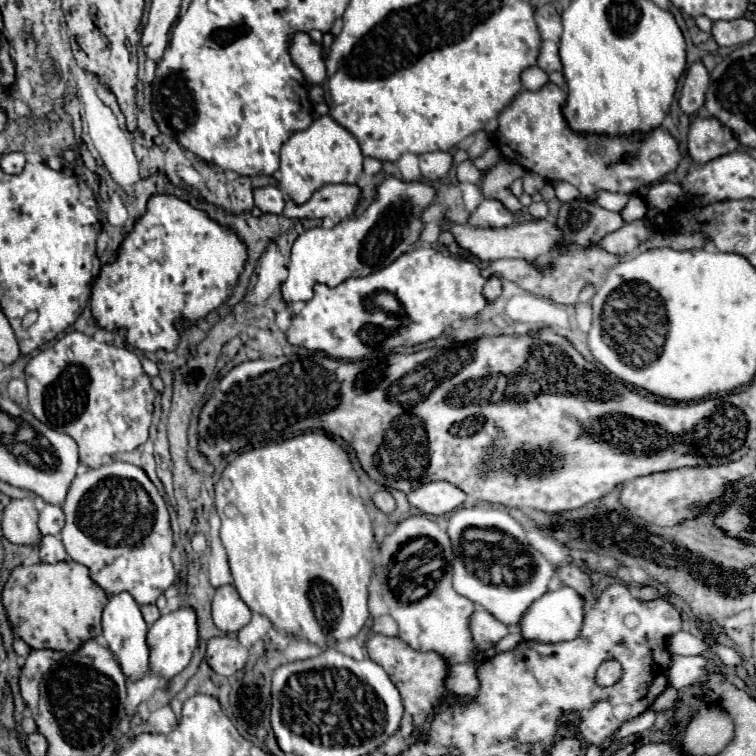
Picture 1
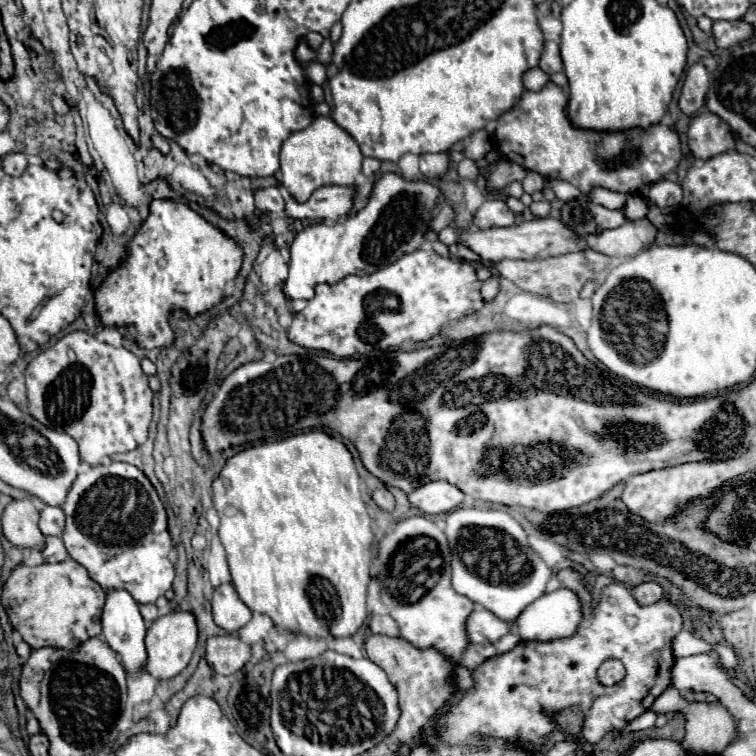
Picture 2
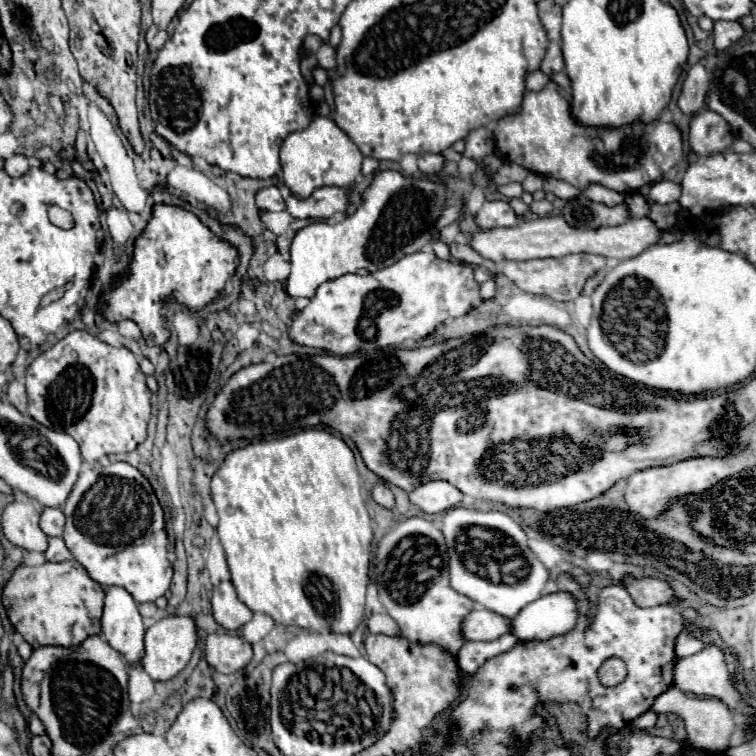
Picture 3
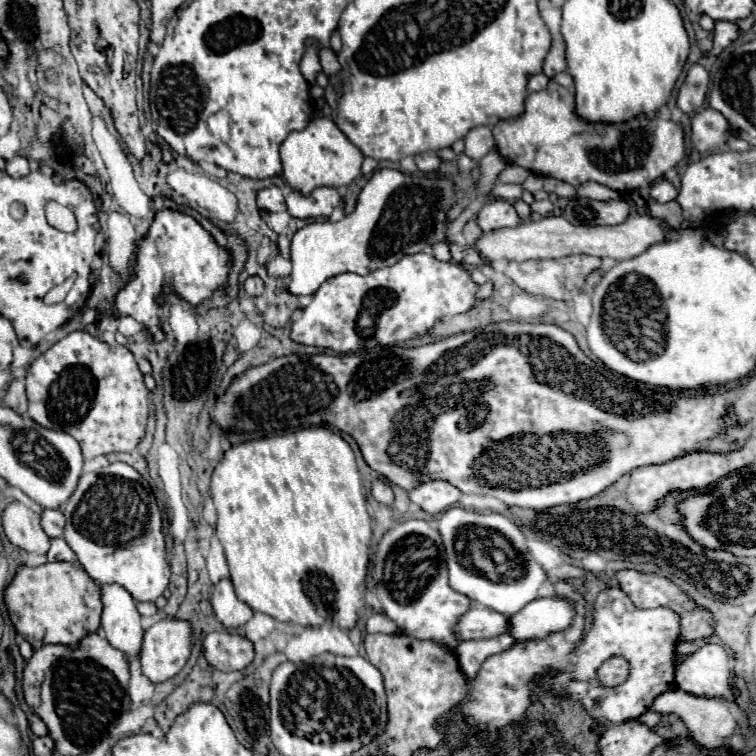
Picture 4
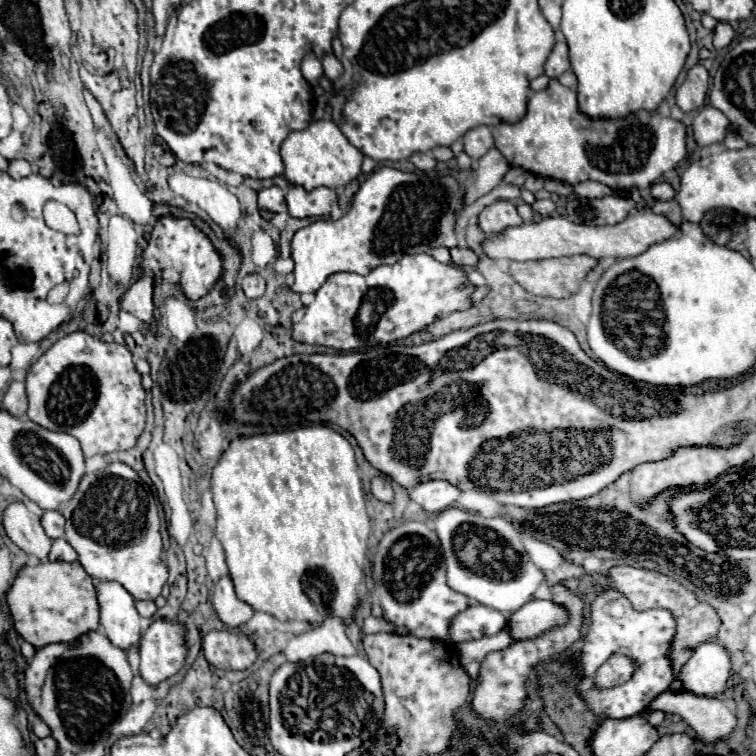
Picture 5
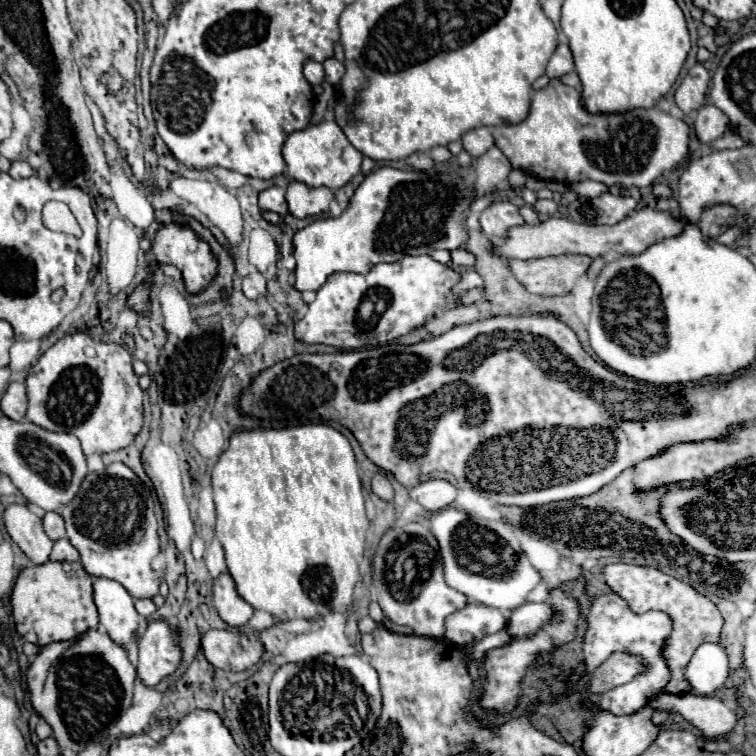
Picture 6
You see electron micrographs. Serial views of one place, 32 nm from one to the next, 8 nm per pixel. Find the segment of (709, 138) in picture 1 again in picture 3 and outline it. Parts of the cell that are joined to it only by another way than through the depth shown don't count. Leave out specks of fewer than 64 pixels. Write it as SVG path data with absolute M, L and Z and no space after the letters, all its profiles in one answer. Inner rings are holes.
M702 110L690 122L690 146L698 156L708 156L730 148L732 134L728 122L712 112Z

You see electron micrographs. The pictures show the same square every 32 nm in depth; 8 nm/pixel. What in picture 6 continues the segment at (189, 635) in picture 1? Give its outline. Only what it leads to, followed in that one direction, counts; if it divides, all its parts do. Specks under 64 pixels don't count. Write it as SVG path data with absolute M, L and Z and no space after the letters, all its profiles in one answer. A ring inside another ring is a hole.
M152 620L142 638L138 638L138 678L146 686L156 686L180 666L182 654L174 632L162 620Z

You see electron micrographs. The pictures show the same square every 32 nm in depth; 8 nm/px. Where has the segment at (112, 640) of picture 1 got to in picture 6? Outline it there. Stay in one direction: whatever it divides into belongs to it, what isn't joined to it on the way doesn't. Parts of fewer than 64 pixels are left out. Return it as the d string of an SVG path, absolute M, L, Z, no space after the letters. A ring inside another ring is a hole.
M94 578L92 592L102 628L116 644L124 646L130 642L140 622L132 596L124 590L122 584L108 578Z

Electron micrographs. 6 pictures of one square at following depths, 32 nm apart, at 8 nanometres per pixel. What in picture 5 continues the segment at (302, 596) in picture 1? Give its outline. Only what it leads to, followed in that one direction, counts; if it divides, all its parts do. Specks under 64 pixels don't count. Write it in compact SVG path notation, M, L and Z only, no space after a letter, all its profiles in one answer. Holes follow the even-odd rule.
M316 424L304 426L288 432L272 432L272 434L256 434L256 436L240 436L230 442L230 448L222 454L218 464L212 470L212 494L218 512L216 538L222 542L226 552L226 564L230 570L230 578L236 586L236 594L240 600L248 602L254 610L262 610L272 614L278 620L304 620L304 622L322 622L326 616L334 614L344 618L344 622L352 620L352 614L358 606L356 586L362 582L362 562L366 558L366 542L370 534L370 518L366 514L366 502L362 492L362 482L358 476L358 466L354 460L354 450L350 442L332 430L330 426Z

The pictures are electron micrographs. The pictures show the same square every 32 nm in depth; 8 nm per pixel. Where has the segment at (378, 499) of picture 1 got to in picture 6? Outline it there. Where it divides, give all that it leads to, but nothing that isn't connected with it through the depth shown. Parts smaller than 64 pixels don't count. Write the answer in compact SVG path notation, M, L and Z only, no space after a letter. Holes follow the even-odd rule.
M384 472L374 474L374 478L372 478L372 490L382 500L392 500L394 498L394 488L392 488L392 484L390 484L390 480L388 480L388 476Z

